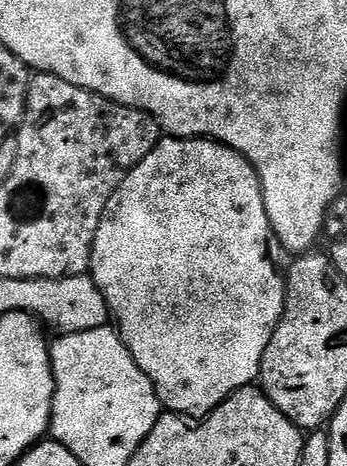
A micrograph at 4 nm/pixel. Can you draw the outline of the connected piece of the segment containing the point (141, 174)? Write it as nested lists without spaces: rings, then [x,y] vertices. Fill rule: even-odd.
[[[162,137],[157,147],[129,173],[127,180],[119,184],[115,196],[111,196],[103,212],[99,232],[93,241],[91,277],[101,295],[105,297],[110,315],[115,319],[116,329],[131,352],[135,364],[139,364],[147,380],[151,380],[158,400],[168,413],[179,414],[190,420],[203,419],[212,410],[219,408],[219,404],[223,404],[223,400],[231,397],[236,390],[254,385],[260,379],[263,352],[267,352],[267,344],[271,344],[271,336],[285,311],[285,278],[282,271],[280,274],[273,267],[269,242],[271,243],[271,231],[256,168],[230,146],[208,138]]]

